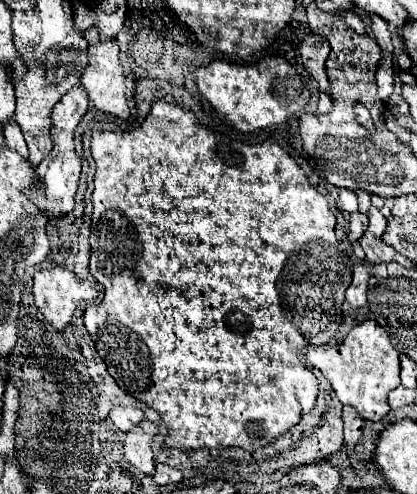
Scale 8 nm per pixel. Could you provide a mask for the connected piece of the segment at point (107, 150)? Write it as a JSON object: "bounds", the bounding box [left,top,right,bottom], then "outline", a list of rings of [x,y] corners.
{"bounds":[84,100,352,452],"outline":[[[158,100],[152,104],[148,118],[134,130],[124,132],[94,132],[92,134],[92,158],[96,160],[94,176],[94,214],[92,214],[92,256],[90,274],[104,286],[104,300],[100,306],[84,310],[84,324],[98,350],[102,346],[120,346],[124,350],[104,350],[104,362],[114,380],[132,394],[136,400],[156,410],[168,426],[168,448],[198,450],[236,446],[254,452],[274,438],[288,432],[300,418],[316,406],[318,380],[300,362],[298,352],[306,346],[306,336],[330,336],[328,330],[338,332],[342,324],[344,292],[352,280],[352,260],[334,236],[336,216],[330,212],[326,198],[308,182],[304,170],[296,160],[274,140],[262,144],[244,144],[236,134],[222,134],[214,128],[200,124],[194,112]]]}

